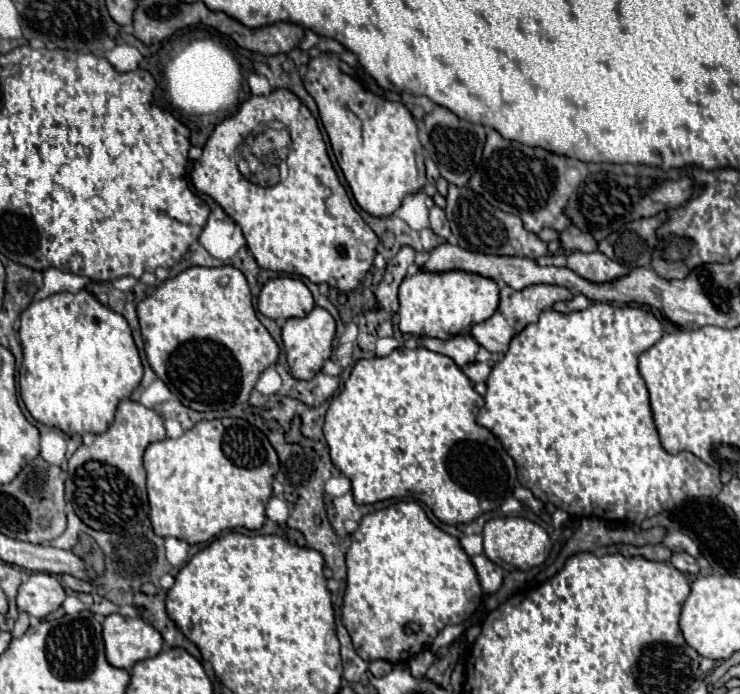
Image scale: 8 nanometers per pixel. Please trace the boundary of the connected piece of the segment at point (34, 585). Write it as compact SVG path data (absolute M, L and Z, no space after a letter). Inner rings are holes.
M34 572L30 578L18 588L16 604L20 610L28 612L30 616L44 618L50 612L58 610L66 598L62 584L56 576L46 572Z

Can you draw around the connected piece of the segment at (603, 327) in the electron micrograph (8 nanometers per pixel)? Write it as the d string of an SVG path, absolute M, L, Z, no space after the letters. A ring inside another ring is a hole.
M592 302L590 308L580 310L580 312L570 312L570 314L562 314L556 312L552 308L544 310L540 314L540 320L534 324L528 324L524 330L520 330L512 342L508 352L504 354L502 360L498 360L486 380L486 396L484 396L484 406L480 408L476 422L488 430L494 432L494 436L498 436L498 440L502 442L502 446L506 448L506 452L514 458L516 462L516 470L518 470L518 480L522 482L522 486L530 488L532 494L536 498L540 498L542 502L550 502L560 510L566 510L572 516L596 516L602 520L630 520L634 524L640 524L644 518L652 518L654 514L666 512L676 508L680 502L686 500L686 496L692 498L712 498L718 496L722 482L720 482L720 470L712 468L708 464L704 464L698 456L694 456L692 452L680 452L680 454L668 454L658 438L658 430L652 418L652 408L648 406L648 388L644 384L644 378L638 372L638 356L642 352L646 352L652 344L656 344L662 338L664 330L660 320L640 308L640 306L610 306L610 304L602 304L602 302Z

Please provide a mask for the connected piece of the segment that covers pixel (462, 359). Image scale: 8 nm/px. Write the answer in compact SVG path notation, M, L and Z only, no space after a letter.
M460 334L460 336L452 336L448 340L440 340L440 338L428 338L428 336L418 336L418 344L424 348L430 348L432 352L440 352L450 356L458 366L466 366L470 362L474 362L474 356L478 352L478 344L472 338L472 334Z

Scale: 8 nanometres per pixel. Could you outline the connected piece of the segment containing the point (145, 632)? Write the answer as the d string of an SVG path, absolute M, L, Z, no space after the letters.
M110 614L102 626L106 658L122 670L130 670L136 662L156 656L164 646L160 632L140 616L126 618L122 614Z

